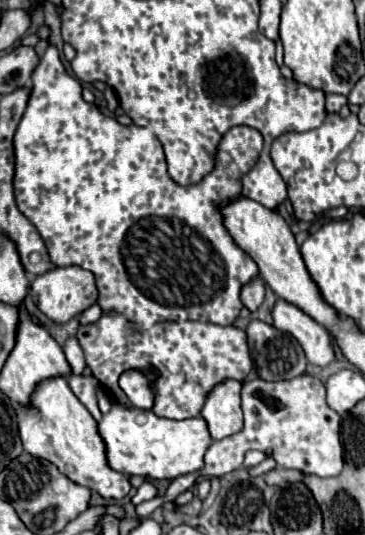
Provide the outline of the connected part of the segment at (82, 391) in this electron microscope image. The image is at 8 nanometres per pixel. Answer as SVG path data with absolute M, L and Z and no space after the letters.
M69 376L69 386L75 392L75 396L85 404L85 408L99 418L101 412L97 408L97 398L95 398L95 390L99 386L99 380L95 376Z

